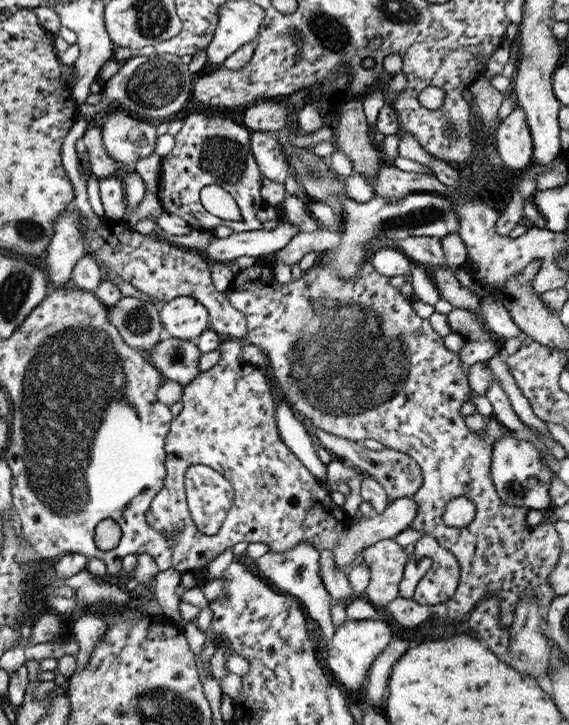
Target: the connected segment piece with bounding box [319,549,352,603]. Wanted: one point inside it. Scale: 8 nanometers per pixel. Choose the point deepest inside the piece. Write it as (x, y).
(335, 582)

